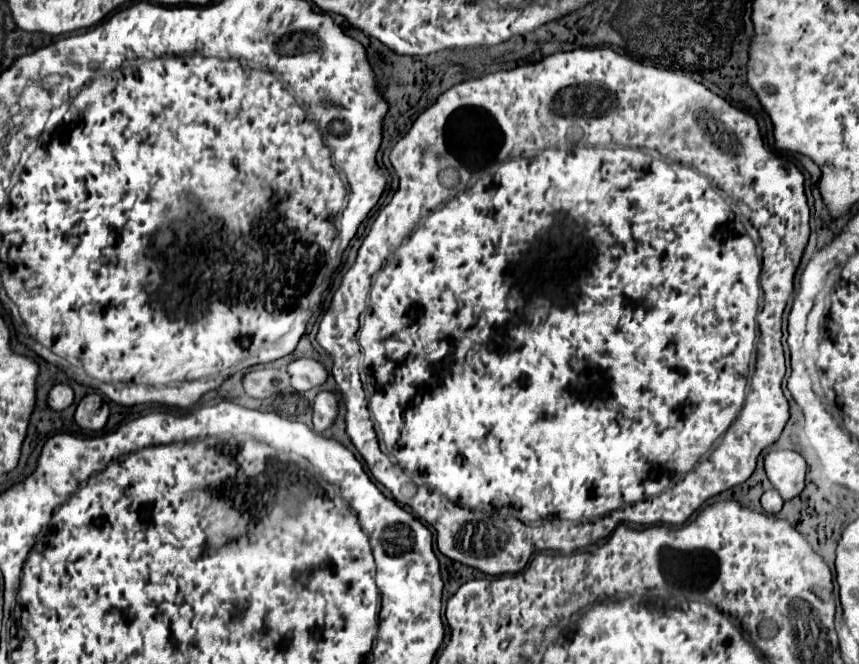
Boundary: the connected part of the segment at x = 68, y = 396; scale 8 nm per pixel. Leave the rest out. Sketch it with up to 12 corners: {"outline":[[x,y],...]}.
{"outline":[[57,384],[47,396],[51,410],[65,410],[73,404],[73,390]]}

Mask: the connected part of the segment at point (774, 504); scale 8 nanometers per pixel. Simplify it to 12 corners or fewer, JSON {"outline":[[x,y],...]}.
{"outline":[[767,490],[761,496],[761,508],[777,514],[783,506],[779,492]]}

